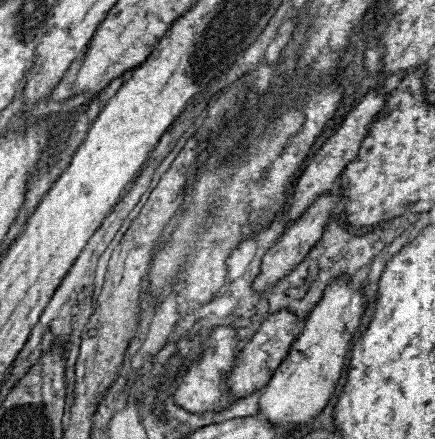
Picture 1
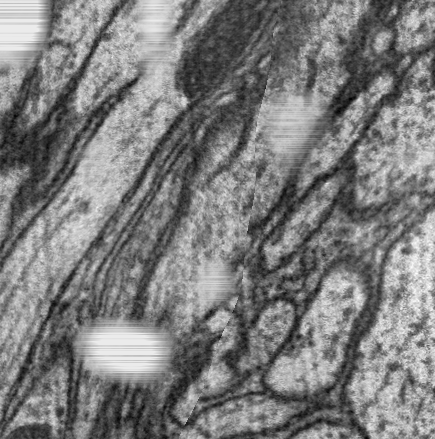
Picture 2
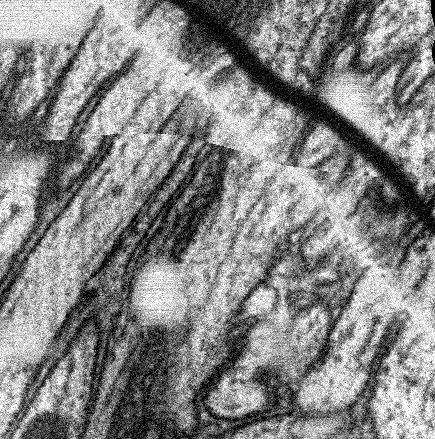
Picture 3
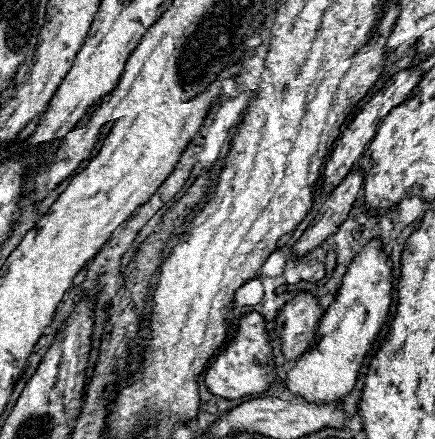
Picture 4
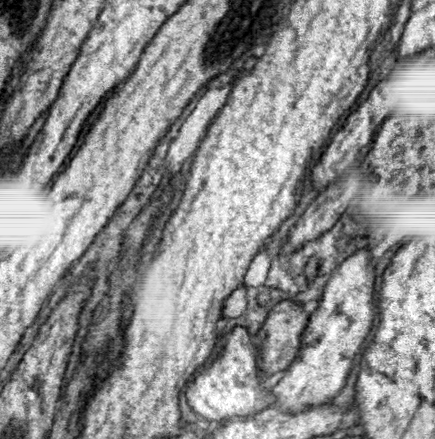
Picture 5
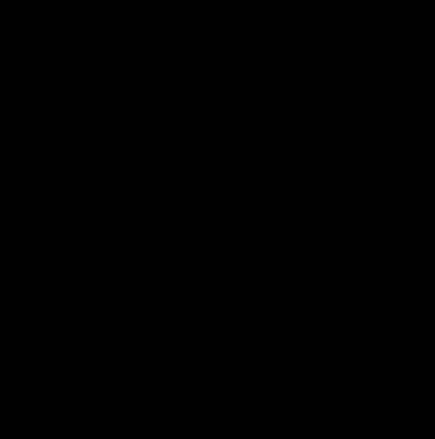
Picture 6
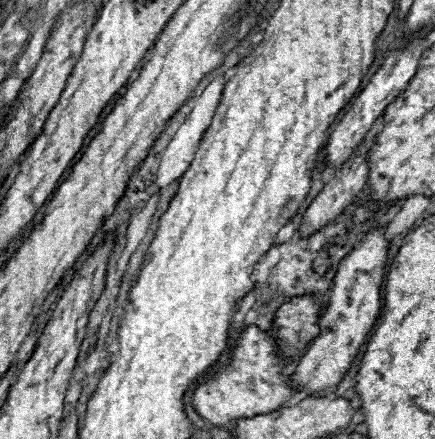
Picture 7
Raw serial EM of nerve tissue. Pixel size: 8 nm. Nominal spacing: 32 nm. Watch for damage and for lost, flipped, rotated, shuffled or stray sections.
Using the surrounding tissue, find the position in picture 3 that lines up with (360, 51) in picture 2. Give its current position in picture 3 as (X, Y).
(317, 76)

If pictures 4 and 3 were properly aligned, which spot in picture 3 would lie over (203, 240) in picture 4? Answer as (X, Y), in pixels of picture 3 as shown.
(209, 241)

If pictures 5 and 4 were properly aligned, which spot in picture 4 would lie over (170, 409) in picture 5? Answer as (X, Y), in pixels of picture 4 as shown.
(191, 396)

